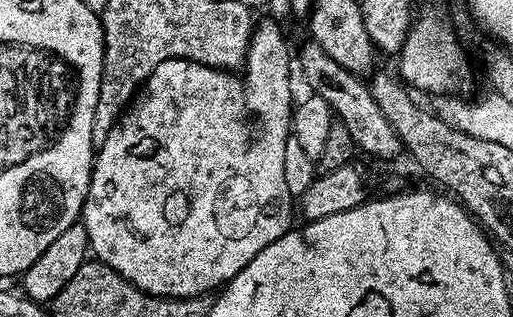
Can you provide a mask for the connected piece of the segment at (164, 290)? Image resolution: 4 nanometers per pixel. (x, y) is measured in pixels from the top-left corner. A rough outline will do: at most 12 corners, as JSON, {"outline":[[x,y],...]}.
{"outline":[[279,24],[155,65],[99,145],[90,252],[165,299],[294,226]]}

